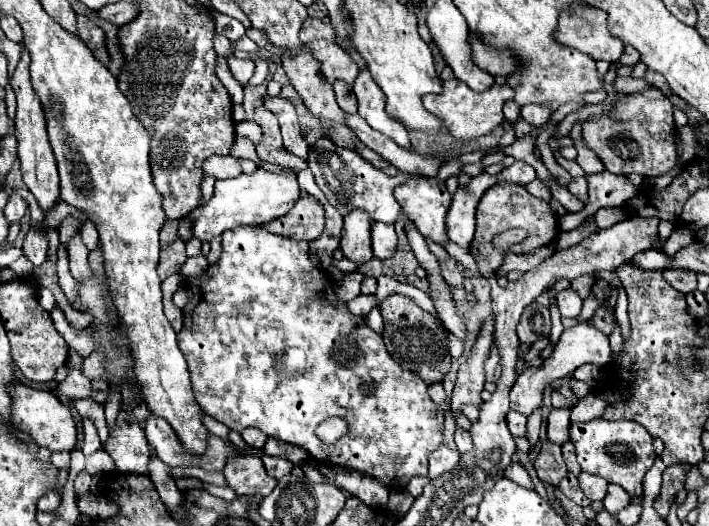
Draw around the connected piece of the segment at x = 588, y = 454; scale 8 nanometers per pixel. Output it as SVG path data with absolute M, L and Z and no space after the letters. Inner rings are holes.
M604 418L590 420L582 424L570 426L570 440L576 448L576 458L580 468L588 474L598 474L608 482L622 486L632 498L642 496L642 480L644 474L654 464L656 452L652 448L650 432L632 420L614 420L608 422Z

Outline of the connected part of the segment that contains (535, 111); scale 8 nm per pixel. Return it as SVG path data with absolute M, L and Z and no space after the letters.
M528 104L522 108L522 118L526 122L530 122L532 126L544 126L554 110L548 110L548 106L536 106L536 104Z

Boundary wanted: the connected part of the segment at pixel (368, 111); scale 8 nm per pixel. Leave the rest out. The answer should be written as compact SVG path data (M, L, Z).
M364 70L358 74L352 92L356 94L358 100L358 114L378 132L386 134L388 138L392 138L398 146L402 148L410 148L410 140L408 140L408 132L404 126L400 126L398 122L394 122L392 116L388 116L388 112L384 110L384 102L386 96L384 92L378 88L378 84L372 80L370 72Z

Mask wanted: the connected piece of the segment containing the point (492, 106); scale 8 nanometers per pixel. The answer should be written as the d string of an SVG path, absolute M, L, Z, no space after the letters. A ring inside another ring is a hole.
M452 78L452 80L442 82L442 92L440 94L424 96L422 104L428 112L436 114L444 122L444 128L448 130L450 136L454 136L458 140L474 140L474 138L480 138L480 136L492 132L494 128L498 128L502 124L502 120L504 120L502 104L508 98L514 98L508 84L504 84L504 86L494 84L486 92L474 92L464 82Z

